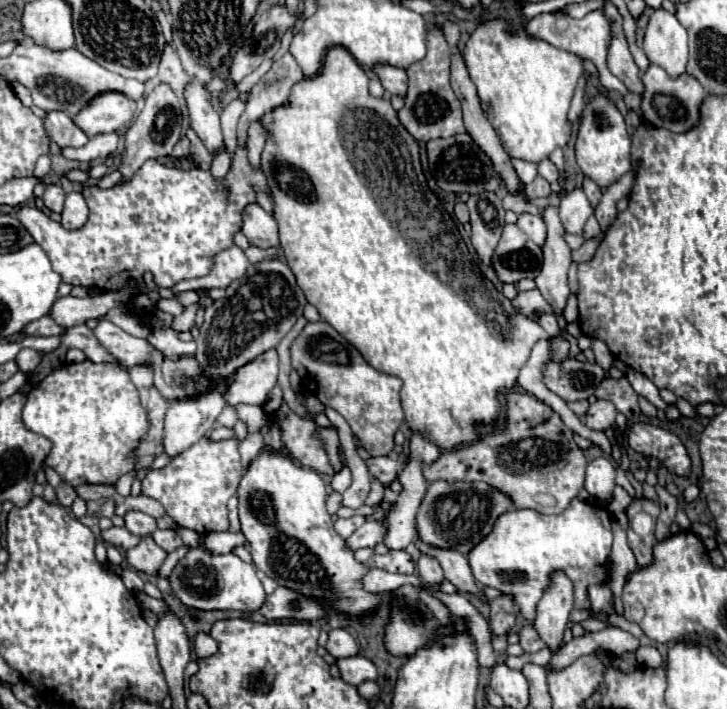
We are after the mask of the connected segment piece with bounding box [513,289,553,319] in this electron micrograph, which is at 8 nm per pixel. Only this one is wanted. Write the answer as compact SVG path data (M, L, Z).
M537 289L535 291L523 291L523 293L519 293L513 299L513 305L519 307L531 319L535 319L537 313L553 313L549 303L545 303L545 299L541 299L541 293Z

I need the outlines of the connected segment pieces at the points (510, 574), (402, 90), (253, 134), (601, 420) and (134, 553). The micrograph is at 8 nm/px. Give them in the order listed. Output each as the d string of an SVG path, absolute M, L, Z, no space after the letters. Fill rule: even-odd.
M573 499L569 507L559 515L541 515L533 509L511 509L501 519L497 519L497 527L469 553L469 565L473 569L473 575L477 583L485 587L495 587L505 595L511 595L515 605L519 607L519 613L527 619L535 619L535 607L539 599L545 593L545 587L551 581L551 573L563 571L573 581L573 595L575 595L575 609L591 609L589 601L589 585L605 583L607 581L607 567L609 567L609 555L613 545L613 519L605 507L599 503L583 503L579 499Z
M377 65L377 67L373 67L373 71L377 73L381 85L391 95L399 95L405 99L405 95L407 95L407 73L405 73L405 69L399 69L393 65Z
M259 120L253 122L248 129L248 159L251 159L251 166L253 169L260 166L261 153L268 135L268 131L264 129ZM257 147L259 147L259 149L257 149Z
M595 401L587 415L585 415L585 425L589 429L597 429L597 427L611 427L615 423L615 405L609 401Z
M147 535L145 539L141 539L139 545L127 549L127 555L125 555L129 567L133 567L137 571L143 571L147 575L157 575L157 571L163 565L165 557L167 557L167 551L163 551L153 541L151 535Z

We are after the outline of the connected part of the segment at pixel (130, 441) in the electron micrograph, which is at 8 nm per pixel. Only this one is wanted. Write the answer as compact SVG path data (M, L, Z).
M85 359L83 363L59 365L27 393L23 425L51 441L53 447L45 457L45 465L53 467L67 485L115 485L121 475L135 467L135 451L149 431L149 417L139 401L139 391L131 383L127 367L117 363L93 363Z

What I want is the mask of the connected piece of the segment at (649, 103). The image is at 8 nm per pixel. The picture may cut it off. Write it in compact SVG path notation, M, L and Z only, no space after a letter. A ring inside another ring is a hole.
M649 65L649 69L643 73L643 83L645 83L645 93L643 93L641 109L643 109L643 117L649 123L673 133L687 133L699 125L701 119L699 109L707 97L707 91L701 87L701 83L697 83L697 79L693 79L687 73L677 79L671 79L661 67Z

